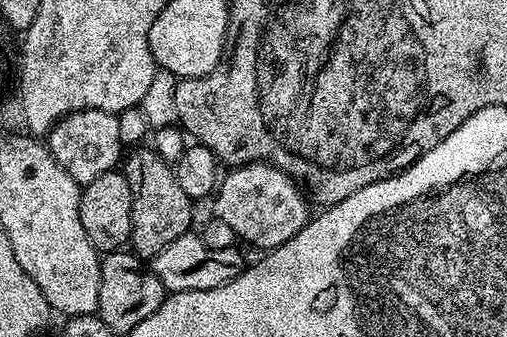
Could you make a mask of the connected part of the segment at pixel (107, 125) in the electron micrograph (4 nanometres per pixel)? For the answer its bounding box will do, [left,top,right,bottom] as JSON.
[47,110,123,186]

